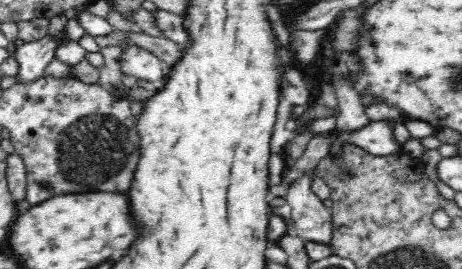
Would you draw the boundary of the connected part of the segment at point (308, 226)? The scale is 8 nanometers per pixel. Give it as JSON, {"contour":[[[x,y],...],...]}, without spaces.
{"contour":[[[304,174],[287,189],[285,199],[290,205],[291,219],[289,229],[298,237],[320,243],[331,245],[333,236],[333,217],[331,208],[326,208],[311,188],[312,176]]]}

